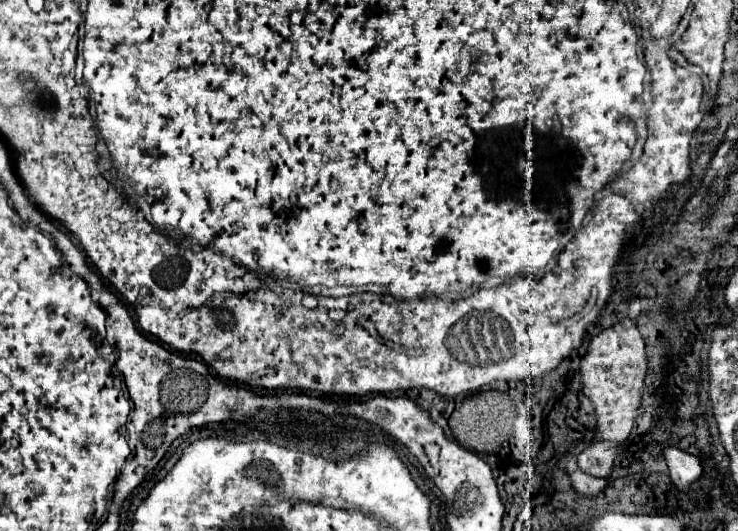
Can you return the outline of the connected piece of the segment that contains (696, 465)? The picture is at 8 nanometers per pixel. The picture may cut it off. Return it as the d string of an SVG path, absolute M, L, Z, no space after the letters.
M664 447L664 459L670 471L670 479L678 489L690 489L692 483L702 475L700 459L678 447Z

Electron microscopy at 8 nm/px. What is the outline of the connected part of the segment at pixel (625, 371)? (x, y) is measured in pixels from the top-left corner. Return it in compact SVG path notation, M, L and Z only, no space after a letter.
M622 319L590 341L580 363L580 377L582 393L596 407L598 425L624 425L626 431L632 431L646 377L644 339L632 319Z

